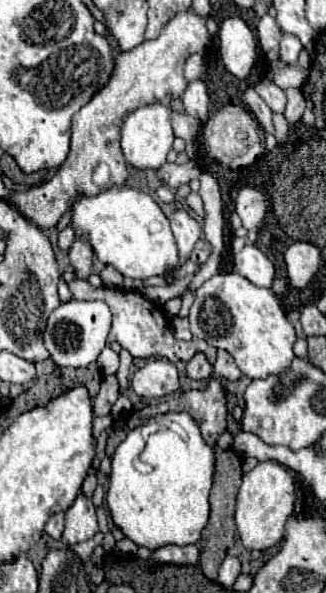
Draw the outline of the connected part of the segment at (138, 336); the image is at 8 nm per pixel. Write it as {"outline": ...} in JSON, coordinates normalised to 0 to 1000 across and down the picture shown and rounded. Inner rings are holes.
{"outline":[[[224,472],[212,476],[212,489],[230,506],[316,506],[340,526],[347,526],[347,550],[340,563],[353,573],[414,604],[457,604],[457,600],[488,600],[512,604],[525,610],[543,607],[586,607],[598,594],[629,594],[641,610],[660,610],[660,590],[641,587],[623,573],[586,573],[586,577],[549,577],[531,570],[518,556],[512,533],[494,519],[482,519],[469,509],[457,509],[439,496],[426,492],[396,492],[396,489],[347,489],[347,486],[291,486],[273,476],[255,472]]]}

